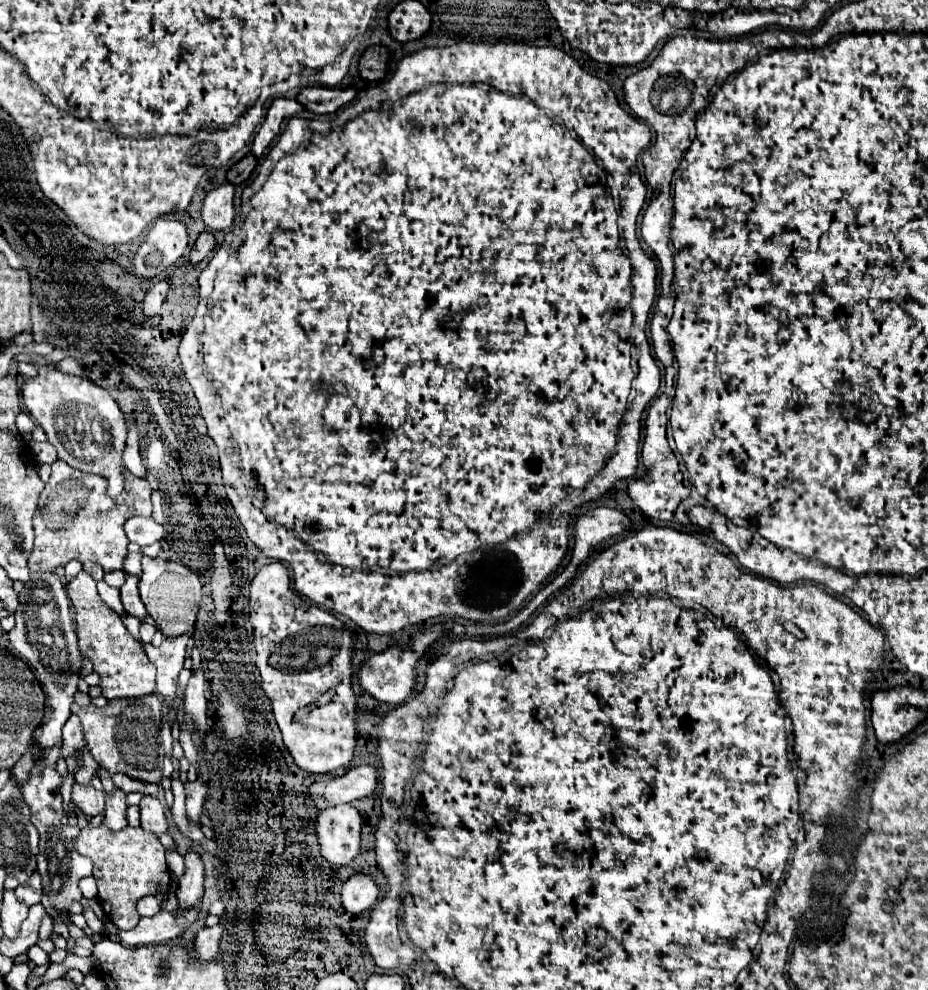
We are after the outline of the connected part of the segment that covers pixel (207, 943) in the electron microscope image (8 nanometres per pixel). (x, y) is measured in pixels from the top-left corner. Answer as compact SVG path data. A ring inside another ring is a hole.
M222 924L212 928L202 928L194 938L194 958L200 962L208 962L218 954L218 942L224 934Z

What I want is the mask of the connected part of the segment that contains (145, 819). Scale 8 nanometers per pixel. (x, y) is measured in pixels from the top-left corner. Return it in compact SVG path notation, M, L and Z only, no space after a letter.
M144 794L138 806L140 806L140 826L144 830L154 832L154 834L162 834L168 830L164 808L162 808L158 798Z

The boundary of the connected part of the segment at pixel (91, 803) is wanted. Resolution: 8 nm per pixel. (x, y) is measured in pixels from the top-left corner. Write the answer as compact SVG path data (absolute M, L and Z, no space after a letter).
M78 784L72 786L72 804L80 808L86 816L96 816L104 810L104 792L98 792L92 784Z

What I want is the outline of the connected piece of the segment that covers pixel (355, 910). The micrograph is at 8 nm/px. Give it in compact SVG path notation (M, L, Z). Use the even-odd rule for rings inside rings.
M356 874L344 882L340 896L342 896L344 910L348 914L358 916L362 912L368 912L378 902L380 888L376 886L376 882L370 876Z

